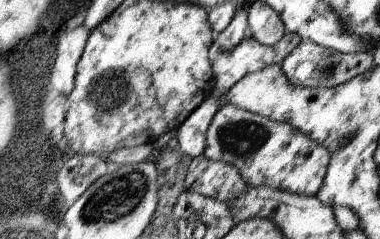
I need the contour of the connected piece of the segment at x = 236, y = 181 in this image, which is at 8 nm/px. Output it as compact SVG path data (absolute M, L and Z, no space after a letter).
M195 156L185 169L184 189L193 190L220 202L231 201L249 186L239 170L230 163Z

